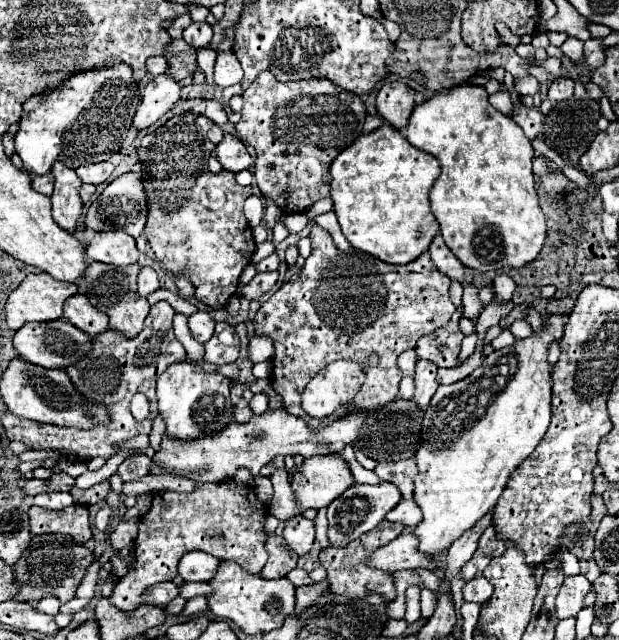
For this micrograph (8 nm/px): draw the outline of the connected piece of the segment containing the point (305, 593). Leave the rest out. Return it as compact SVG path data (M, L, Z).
M320 582L320 584L314 584L314 586L298 586L296 588L296 616L300 616L306 608L314 606L318 602L318 598L328 590L326 588L328 582Z

